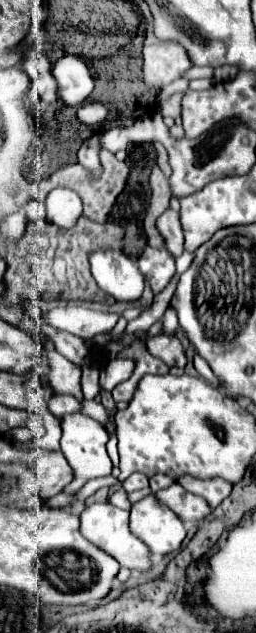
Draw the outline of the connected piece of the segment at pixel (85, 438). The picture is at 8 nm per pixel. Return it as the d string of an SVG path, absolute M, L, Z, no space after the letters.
M73 413L73 415L63 417L61 429L63 429L61 451L67 457L69 465L75 469L75 481L71 481L71 485L67 485L63 489L63 493L75 493L77 489L81 489L81 485L85 485L85 481L111 473L113 463L111 463L111 459L107 455L107 449L105 449L107 431L105 431L105 427L101 423L97 423L95 419L87 417L83 413Z

